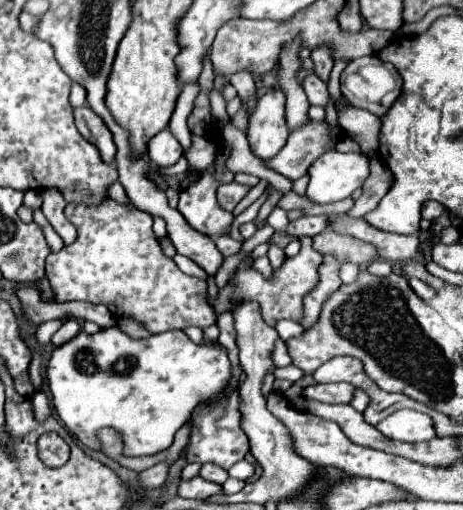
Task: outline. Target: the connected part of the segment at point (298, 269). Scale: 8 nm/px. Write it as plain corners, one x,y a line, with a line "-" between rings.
301,237
301,251
295,257
285,259
285,263
279,269
273,271
271,279
265,279
255,269
237,269
237,273
219,291
219,295
215,299
207,297
209,305
219,315
219,313
231,311
237,303
255,301
255,303
259,303
261,317
269,327
275,327
275,323
281,321
281,319
301,321
303,319
303,297
319,283
319,265
321,265
321,261
323,261
323,255
313,249
313,239
311,237

